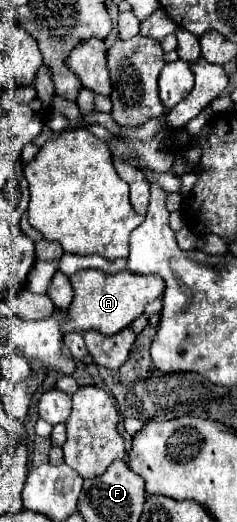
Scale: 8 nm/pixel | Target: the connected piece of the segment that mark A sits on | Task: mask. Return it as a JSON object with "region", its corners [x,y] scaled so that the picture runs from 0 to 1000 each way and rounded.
{"region":[[[333,517],[300,533],[308,548],[308,579],[283,594],[283,613],[257,617],[249,632],[266,640],[291,636],[367,636],[409,632],[435,644],[477,644],[502,632],[536,628],[578,605],[603,602],[612,586],[696,559],[696,540],[662,525],[561,525],[561,521],[502,521],[502,525],[443,525],[435,517]]]}

